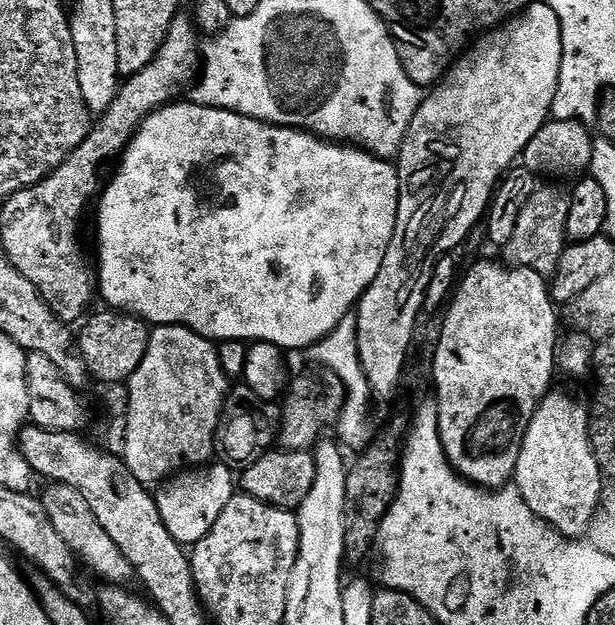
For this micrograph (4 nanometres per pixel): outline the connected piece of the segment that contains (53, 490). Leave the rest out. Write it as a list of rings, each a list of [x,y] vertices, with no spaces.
[[[52,483],[47,488],[48,490],[42,493],[42,500],[46,513],[50,515],[50,523],[54,523],[58,535],[66,539],[72,552],[83,561],[83,564],[85,561],[98,576],[102,577],[103,582],[127,586],[129,584],[127,581],[131,582],[134,577],[132,565],[126,563],[126,555],[118,551],[118,543],[114,543],[114,539],[110,539],[110,535],[102,531],[102,523],[98,523],[98,519],[94,519],[94,511],[90,511],[90,503],[86,503],[86,499],[82,499],[82,495],[78,495],[78,491],[74,491],[74,487],[69,485]]]

